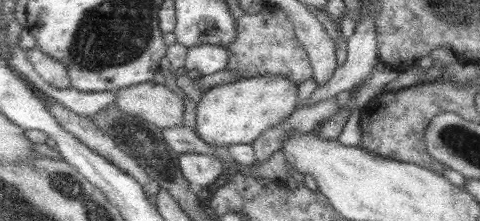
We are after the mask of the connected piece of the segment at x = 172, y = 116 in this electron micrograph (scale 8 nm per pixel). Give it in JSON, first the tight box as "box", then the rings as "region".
{"box":[115,81,184,129],"region":[[[148,81],[135,84],[117,91],[115,105],[123,113],[142,116],[147,122],[162,129],[176,128],[183,124],[184,100],[166,88],[163,83]]]}

